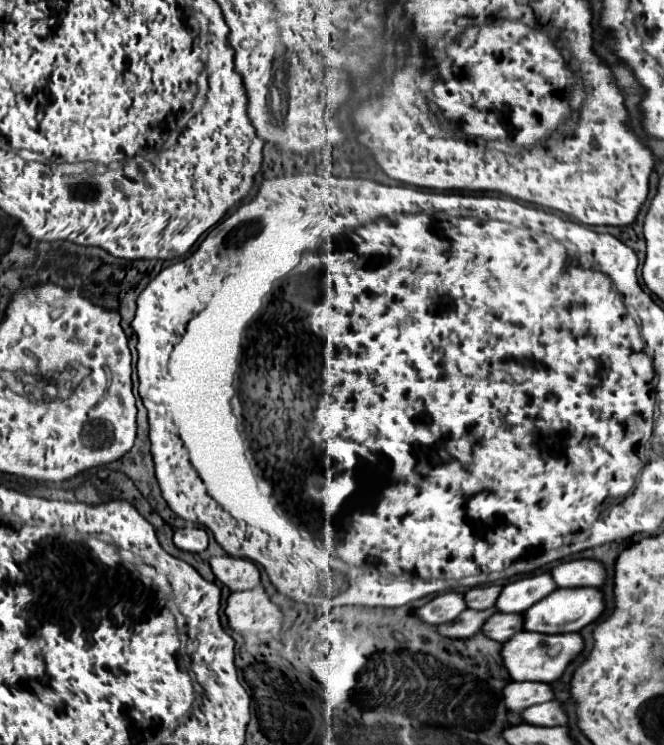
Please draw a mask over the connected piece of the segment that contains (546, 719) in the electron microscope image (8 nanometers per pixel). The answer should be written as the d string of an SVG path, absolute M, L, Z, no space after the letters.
M557 700L529 706L521 712L521 720L531 726L565 726L567 714Z

